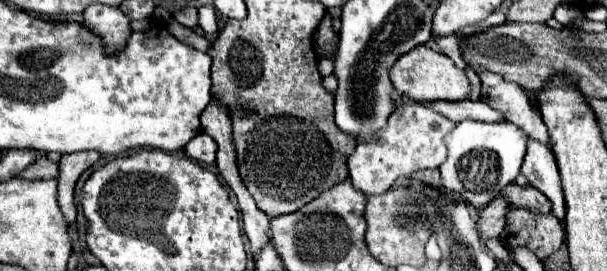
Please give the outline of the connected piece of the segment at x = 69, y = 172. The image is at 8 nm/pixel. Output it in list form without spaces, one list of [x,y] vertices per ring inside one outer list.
[[[74,152],[60,158],[60,176],[58,176],[58,202],[60,208],[70,220],[70,224],[76,222],[76,202],[74,202],[74,186],[84,170],[94,166],[98,162],[98,152]]]

